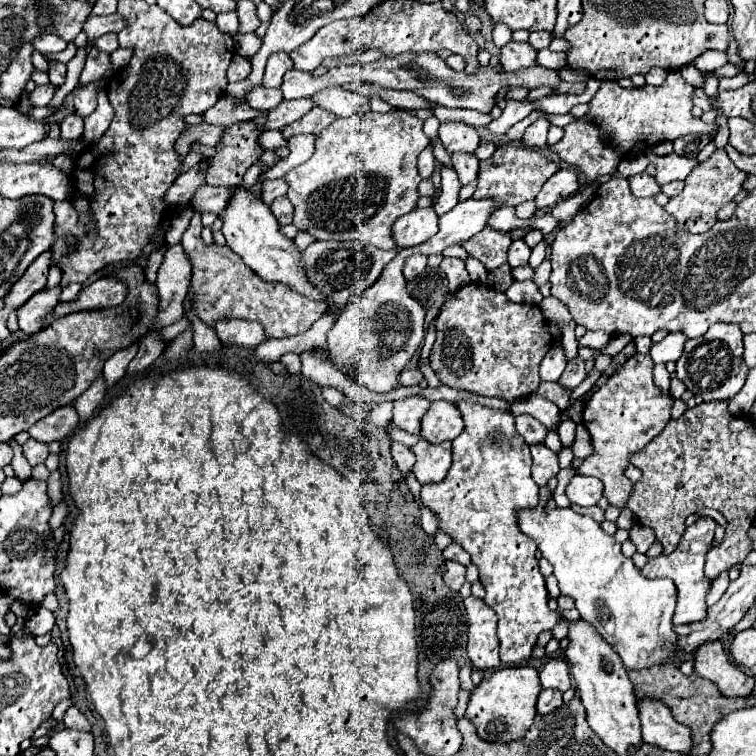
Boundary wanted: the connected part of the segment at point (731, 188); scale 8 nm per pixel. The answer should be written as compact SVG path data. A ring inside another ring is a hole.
M717 149L705 163L701 163L699 167L695 167L689 175L689 179L685 179L685 189L673 197L665 211L679 223L679 227L691 231L691 233L705 233L713 227L713 223L717 221L717 211L733 201L733 197L741 191L741 183L745 181L745 173L739 171L733 161L727 157L725 149Z

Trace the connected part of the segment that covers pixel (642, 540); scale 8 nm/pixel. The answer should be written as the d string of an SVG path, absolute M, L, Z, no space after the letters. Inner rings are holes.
M635 523L635 525L629 529L629 533L631 533L631 541L635 543L635 547L637 547L639 553L647 553L647 549L655 543L655 533L653 533L653 529L649 529L649 527L641 525L641 523Z

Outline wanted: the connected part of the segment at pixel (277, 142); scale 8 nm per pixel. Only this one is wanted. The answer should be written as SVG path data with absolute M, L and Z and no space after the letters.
M279 130L264 131L259 138L259 143L263 149L277 149L286 147L288 140L284 138Z

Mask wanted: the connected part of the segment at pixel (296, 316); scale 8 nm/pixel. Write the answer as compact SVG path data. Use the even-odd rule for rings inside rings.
M195 213L183 233L181 245L185 247L193 267L191 299L203 323L213 327L217 319L247 319L261 323L267 337L289 337L307 331L319 317L325 315L325 303L315 303L281 283L265 283L253 275L253 271L245 267L243 259L233 255L233 251L225 245L205 245L201 239L201 229L201 215Z

